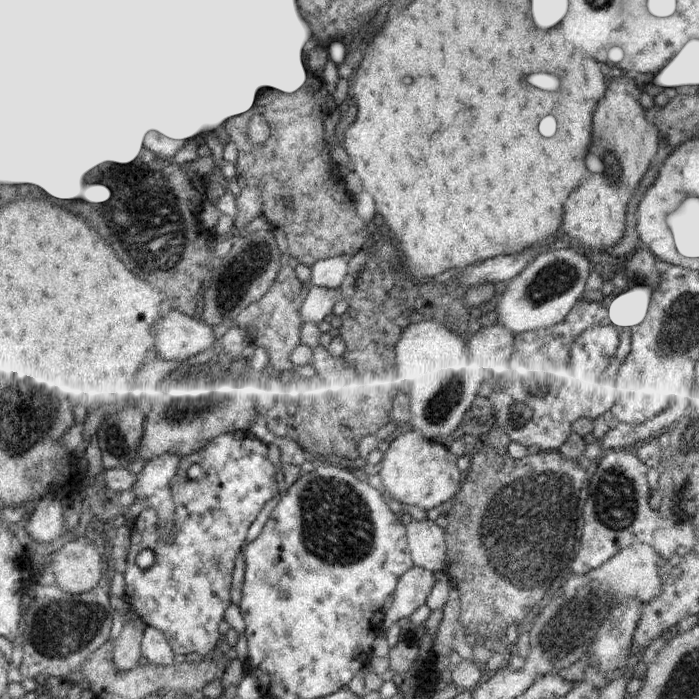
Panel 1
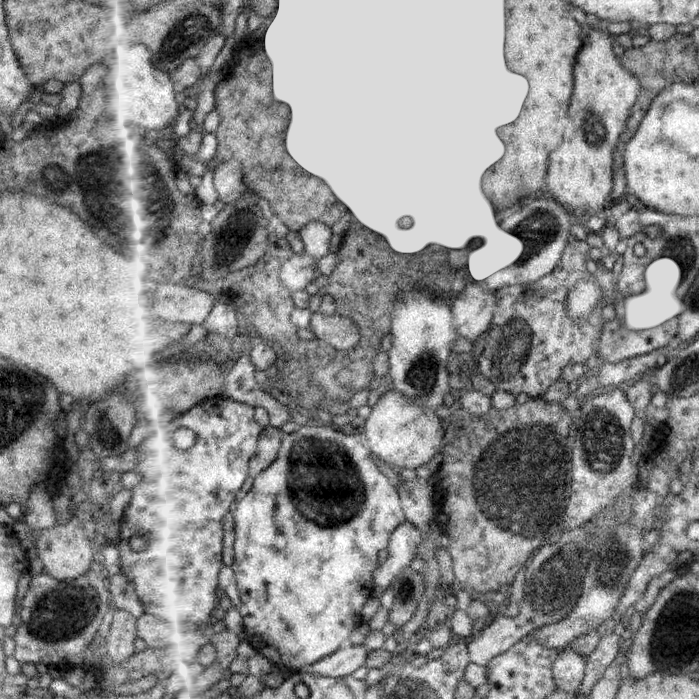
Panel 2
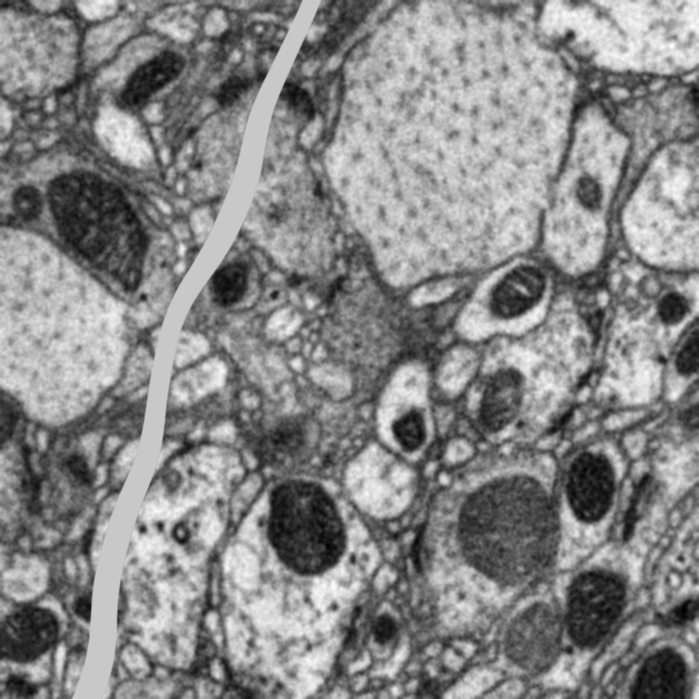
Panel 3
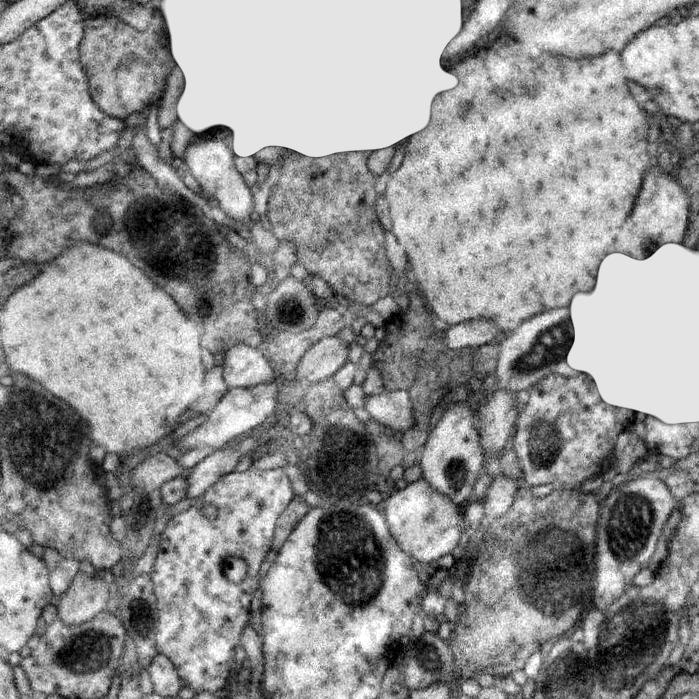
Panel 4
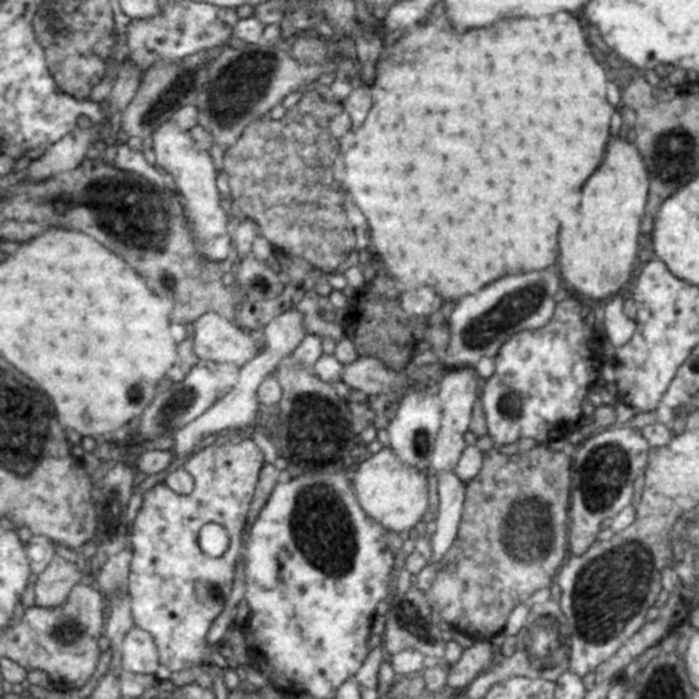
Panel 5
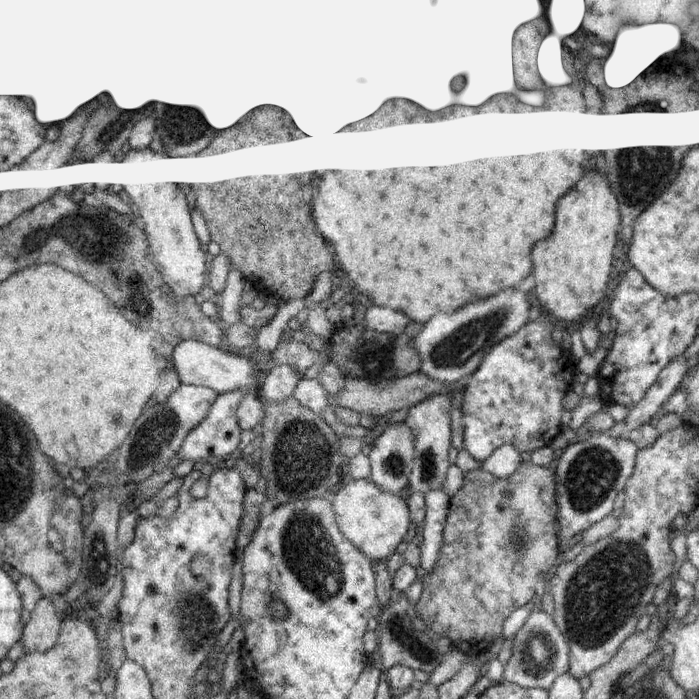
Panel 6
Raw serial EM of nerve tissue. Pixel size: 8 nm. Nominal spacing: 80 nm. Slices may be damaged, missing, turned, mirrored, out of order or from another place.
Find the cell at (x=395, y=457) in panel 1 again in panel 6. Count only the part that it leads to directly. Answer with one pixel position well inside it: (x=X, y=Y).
(x=376, y=522)

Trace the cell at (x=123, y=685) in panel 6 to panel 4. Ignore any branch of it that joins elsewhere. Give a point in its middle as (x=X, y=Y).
(x=164, y=677)

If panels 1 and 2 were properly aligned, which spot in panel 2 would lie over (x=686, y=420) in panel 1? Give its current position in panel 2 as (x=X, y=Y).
(x=671, y=364)

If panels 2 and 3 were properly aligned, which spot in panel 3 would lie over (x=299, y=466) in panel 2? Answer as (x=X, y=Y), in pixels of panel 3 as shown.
(x=283, y=510)

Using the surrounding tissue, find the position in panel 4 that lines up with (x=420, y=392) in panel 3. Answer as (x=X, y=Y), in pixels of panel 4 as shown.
(x=472, y=427)

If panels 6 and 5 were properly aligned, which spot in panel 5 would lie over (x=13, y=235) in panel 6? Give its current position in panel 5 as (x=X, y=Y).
(x=40, y=202)

